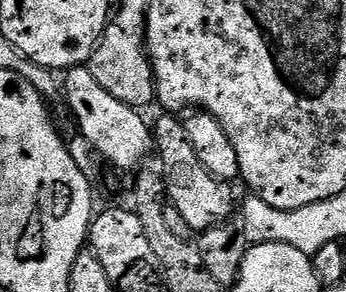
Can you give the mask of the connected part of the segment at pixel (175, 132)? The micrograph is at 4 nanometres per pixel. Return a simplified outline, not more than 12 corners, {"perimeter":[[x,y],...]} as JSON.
{"perimeter":[[184,120],[152,122],[165,197],[193,235],[234,214],[232,184],[207,171]]}

